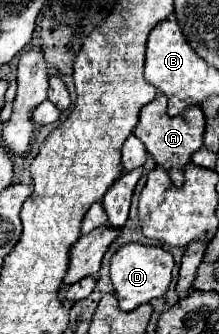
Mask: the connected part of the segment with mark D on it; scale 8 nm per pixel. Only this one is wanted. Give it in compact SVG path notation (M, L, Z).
M140 243L122 245L110 259L110 277L112 277L112 285L116 289L116 297L120 301L120 309L132 311L142 303L162 297L168 291L172 267L174 267L174 259L162 247L140 245Z

